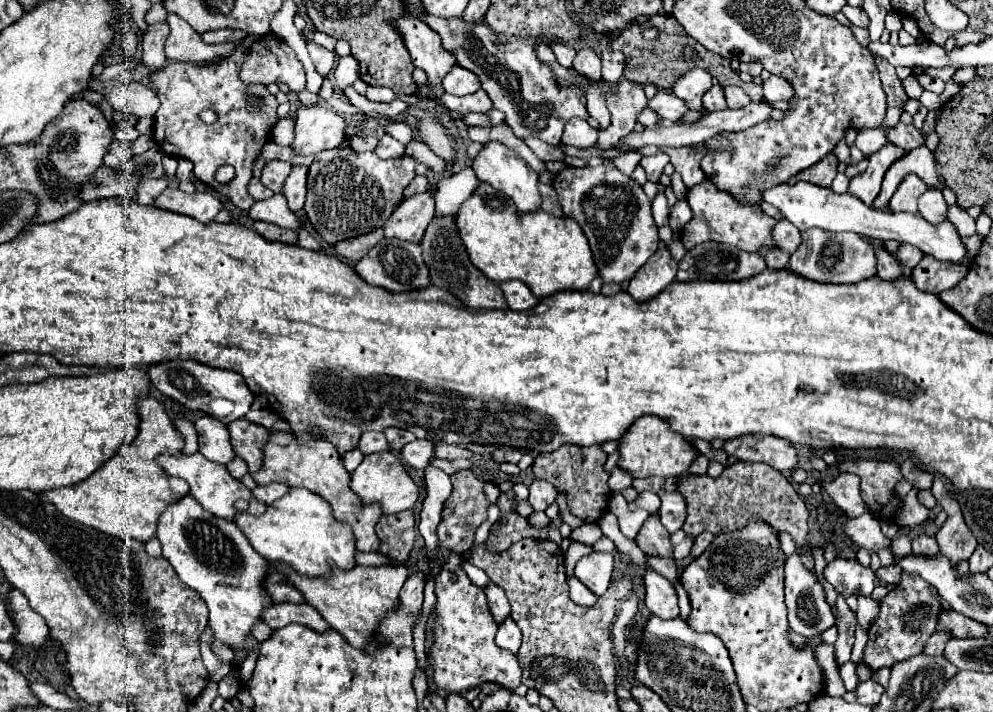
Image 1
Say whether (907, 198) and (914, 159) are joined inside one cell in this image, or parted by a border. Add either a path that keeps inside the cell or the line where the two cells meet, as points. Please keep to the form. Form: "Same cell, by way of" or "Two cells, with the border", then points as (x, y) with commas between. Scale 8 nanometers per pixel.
Two cells, with the border (888, 210), (890, 199), (901, 185), (901, 182), (909, 174), (917, 175), (925, 184)

